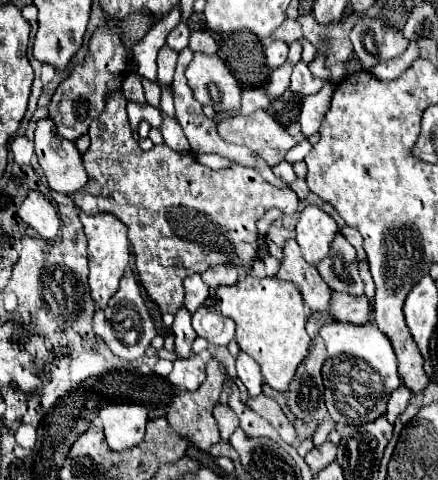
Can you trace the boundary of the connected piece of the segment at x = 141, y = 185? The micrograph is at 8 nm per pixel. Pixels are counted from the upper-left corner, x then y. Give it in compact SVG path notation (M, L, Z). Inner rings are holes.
M120 89L108 93L104 111L96 121L92 121L88 135L92 139L88 151L84 153L88 183L84 185L84 189L72 195L72 201L88 215L94 215L96 211L106 211L128 225L128 239L136 253L136 271L140 283L162 313L176 313L184 305L182 283L188 275L202 273L222 261L250 267L250 263L256 259L258 249L256 223L268 209L280 209L282 213L298 211L298 195L290 187L280 189L266 183L252 167L232 163L226 169L214 171L200 165L192 157L192 153L176 153L168 145L154 145L150 151L140 149L138 141L132 137L126 113L126 97ZM194 239L228 239L228 249L216 249Z

